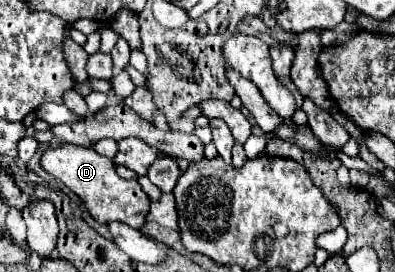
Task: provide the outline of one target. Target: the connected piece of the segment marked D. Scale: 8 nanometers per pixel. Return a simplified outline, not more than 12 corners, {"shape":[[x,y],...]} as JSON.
{"shape":[[59,145],[41,165],[91,217],[145,225],[149,197],[91,147]]}

